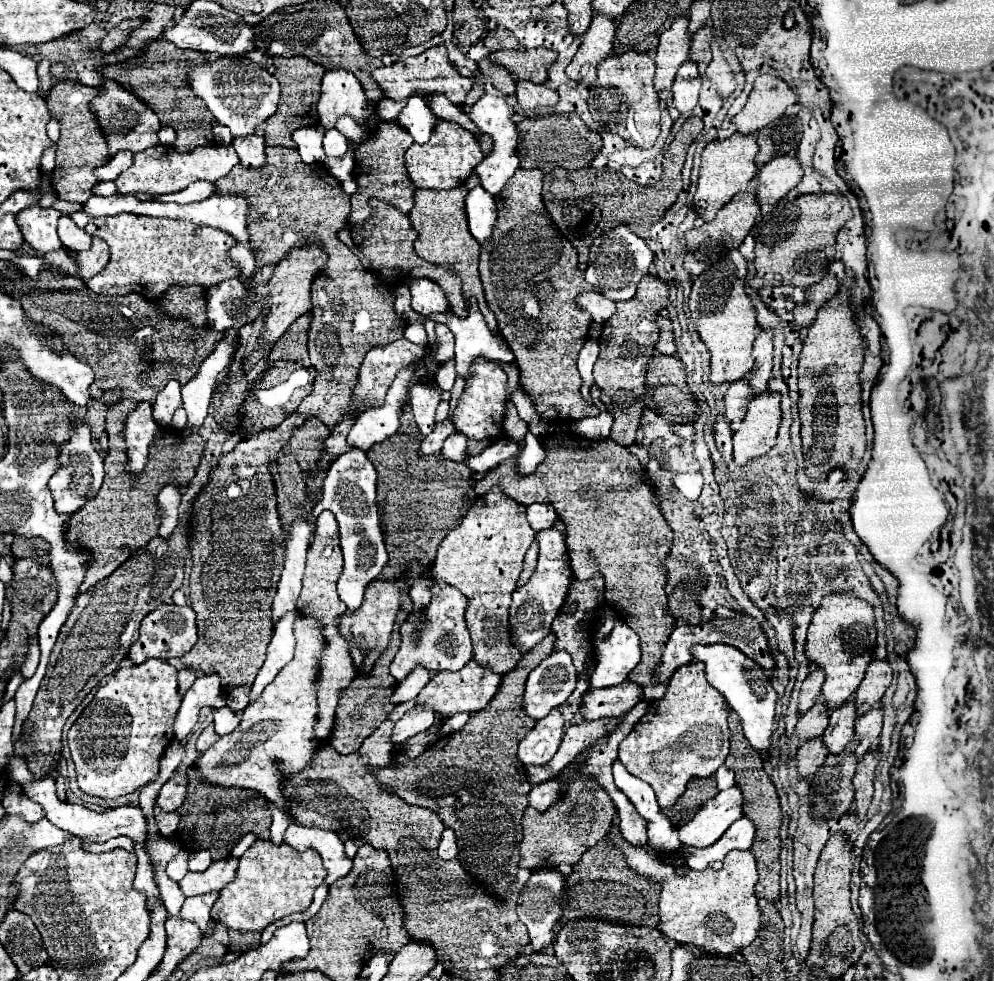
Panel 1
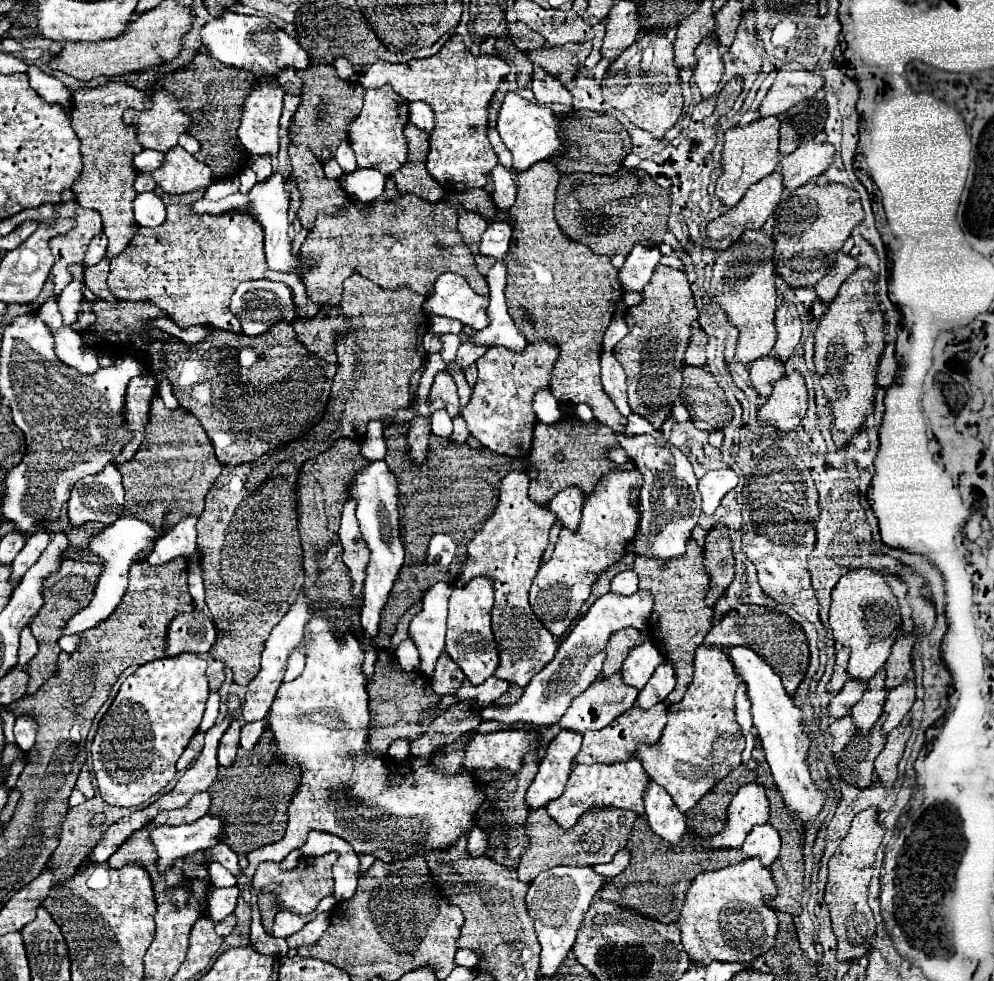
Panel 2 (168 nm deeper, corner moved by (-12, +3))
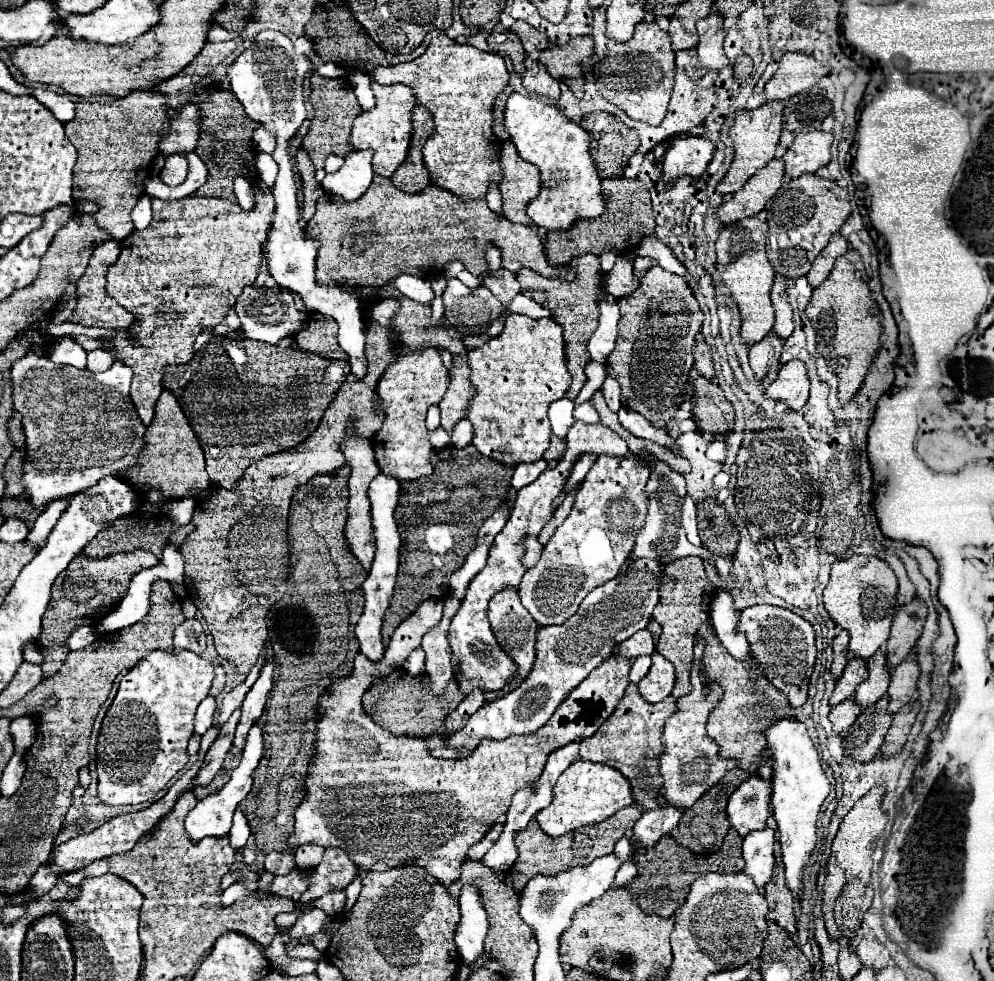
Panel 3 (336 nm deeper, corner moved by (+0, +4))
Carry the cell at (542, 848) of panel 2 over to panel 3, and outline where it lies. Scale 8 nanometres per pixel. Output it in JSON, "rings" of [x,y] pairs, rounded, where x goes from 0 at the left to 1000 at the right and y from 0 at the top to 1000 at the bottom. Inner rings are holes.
{"rings":[[[631,822],[627,824],[625,828],[613,832],[611,836],[603,838],[603,840],[597,840],[597,842],[589,842],[589,844],[580,844],[568,852],[562,852],[562,854],[554,854],[550,852],[540,836],[536,834],[532,838],[530,844],[526,844],[524,848],[520,848],[518,852],[518,860],[520,860],[520,866],[522,866],[522,875],[518,877],[518,881],[514,883],[512,891],[516,895],[516,905],[520,909],[526,907],[526,903],[532,899],[532,895],[536,891],[558,891],[558,889],[564,889],[564,887],[572,887],[576,883],[589,883],[589,881],[595,881],[601,873],[611,873],[617,869],[617,862],[623,854],[629,852],[629,846],[631,844],[637,844],[637,840],[641,838],[641,834],[645,832],[645,824],[641,822]]]}

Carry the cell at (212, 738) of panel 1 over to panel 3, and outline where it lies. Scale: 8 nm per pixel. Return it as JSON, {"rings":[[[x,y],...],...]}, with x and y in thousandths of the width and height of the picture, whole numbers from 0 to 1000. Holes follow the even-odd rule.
{"rings":[[[238,722],[232,728],[232,732],[224,738],[218,754],[212,758],[212,762],[210,762],[210,767],[206,771],[206,777],[204,777],[204,781],[200,785],[200,789],[196,791],[194,801],[210,799],[216,793],[216,789],[224,783],[224,775],[226,775],[226,771],[228,771],[228,767],[230,767],[230,762],[234,758],[234,748],[236,748],[236,740],[240,736],[240,730],[242,730],[242,724]]]}

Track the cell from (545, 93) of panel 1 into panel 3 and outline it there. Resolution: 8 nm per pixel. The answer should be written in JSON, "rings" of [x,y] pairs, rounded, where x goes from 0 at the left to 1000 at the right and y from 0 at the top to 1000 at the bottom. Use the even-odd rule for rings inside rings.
{"rings":[[[528,59],[528,77],[526,88],[532,96],[538,98],[550,98],[554,102],[562,102],[562,82],[554,80],[548,67],[542,61]]]}

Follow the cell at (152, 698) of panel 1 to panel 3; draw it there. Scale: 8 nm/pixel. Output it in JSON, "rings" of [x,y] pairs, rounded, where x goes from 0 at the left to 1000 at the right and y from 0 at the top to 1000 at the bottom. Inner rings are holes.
{"rings":[[[190,663],[178,667],[152,665],[134,683],[126,685],[98,752],[96,789],[100,795],[98,811],[104,820],[148,818],[186,783],[196,724],[208,709],[214,689],[214,677]]]}

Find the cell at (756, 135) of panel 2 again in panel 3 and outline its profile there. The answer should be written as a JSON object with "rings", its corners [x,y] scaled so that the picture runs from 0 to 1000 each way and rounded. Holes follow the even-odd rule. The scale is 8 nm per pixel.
{"rings":[[[772,104],[760,112],[741,112],[739,116],[739,124],[733,130],[733,141],[737,143],[737,151],[739,151],[739,161],[731,173],[731,177],[721,186],[721,196],[725,198],[739,198],[741,194],[745,194],[745,190],[768,169],[772,169],[772,165],[780,159],[780,151],[786,139],[786,118],[788,118],[788,106],[780,104]]]}

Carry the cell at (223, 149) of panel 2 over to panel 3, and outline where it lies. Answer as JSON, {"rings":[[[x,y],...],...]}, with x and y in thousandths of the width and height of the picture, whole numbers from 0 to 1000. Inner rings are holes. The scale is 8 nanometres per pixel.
{"rings":[[[210,88],[204,94],[194,96],[194,106],[200,108],[202,114],[202,139],[196,151],[196,157],[206,165],[210,179],[208,186],[194,196],[194,200],[216,200],[216,202],[228,202],[236,206],[234,198],[234,181],[246,179],[251,186],[257,186],[259,173],[257,173],[257,151],[255,151],[255,133],[261,128],[255,124],[248,116],[244,106],[236,100],[236,96],[224,88]]]}

